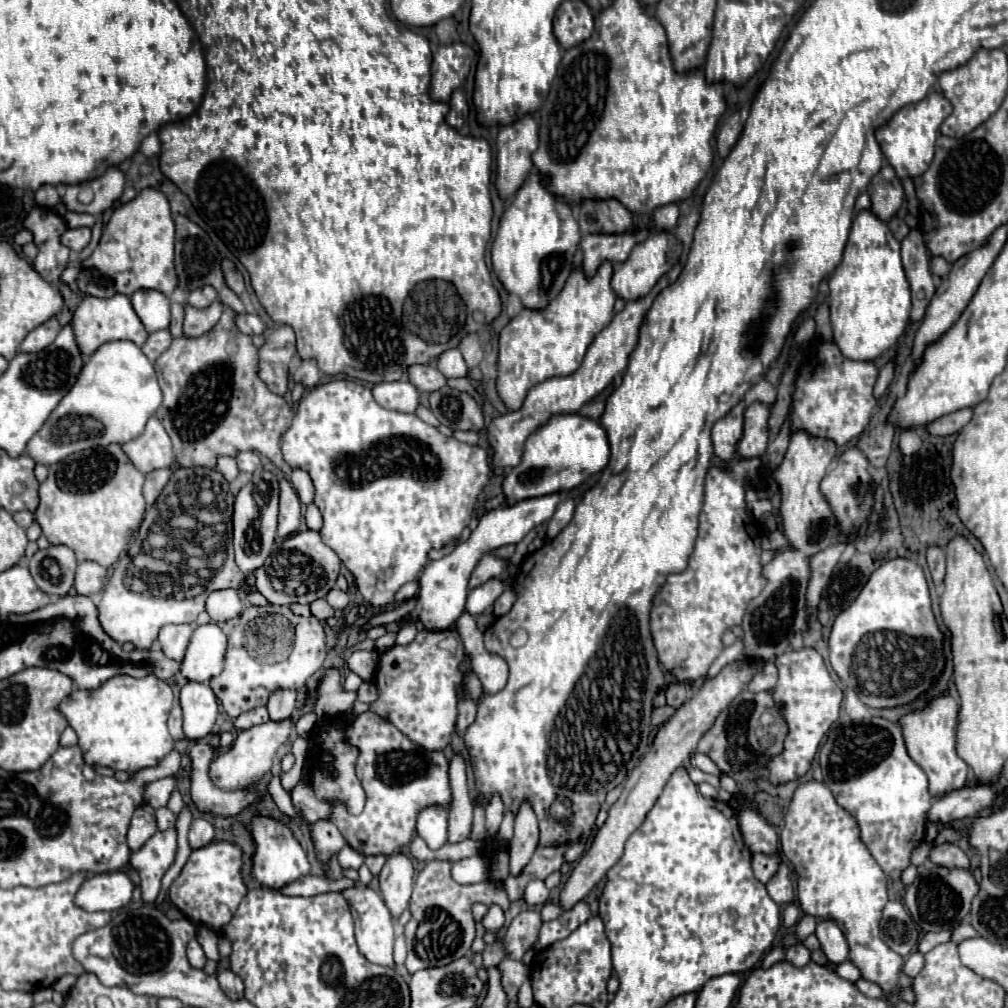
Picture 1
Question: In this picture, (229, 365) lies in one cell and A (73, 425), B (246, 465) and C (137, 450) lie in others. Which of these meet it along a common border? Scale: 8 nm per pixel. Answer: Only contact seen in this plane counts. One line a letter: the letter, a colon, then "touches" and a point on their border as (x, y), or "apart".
A: touches (159, 386)
B: touches (250, 450)
C: touches (168, 435)

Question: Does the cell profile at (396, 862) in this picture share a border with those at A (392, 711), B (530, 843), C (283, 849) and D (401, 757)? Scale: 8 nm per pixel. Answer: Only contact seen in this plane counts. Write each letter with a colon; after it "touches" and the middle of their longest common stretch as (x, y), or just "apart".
A: apart
B: apart
C: apart
D: touches (395, 852)

